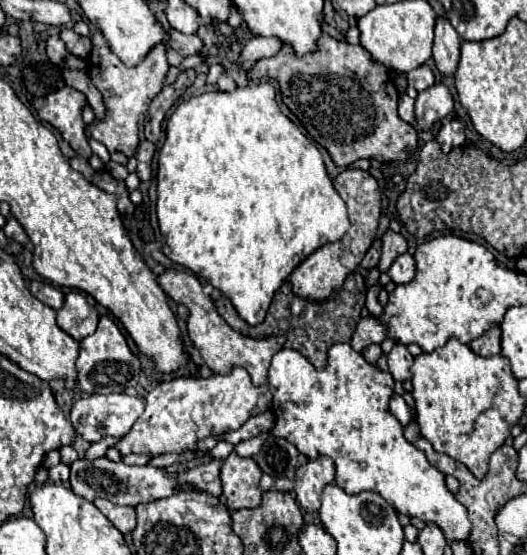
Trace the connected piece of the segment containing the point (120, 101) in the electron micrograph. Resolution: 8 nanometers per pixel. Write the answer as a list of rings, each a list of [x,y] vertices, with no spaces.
[[[100,29],[92,33],[92,55],[88,59],[88,75],[92,83],[100,89],[106,105],[106,117],[102,123],[92,123],[86,131],[90,137],[100,141],[110,153],[120,151],[126,157],[132,157],[138,147],[138,125],[146,119],[150,101],[162,91],[164,79],[168,73],[168,61],[166,61],[168,47],[164,43],[158,43],[152,47],[152,51],[146,55],[146,59],[136,67],[126,67],[108,47],[104,35]]]

